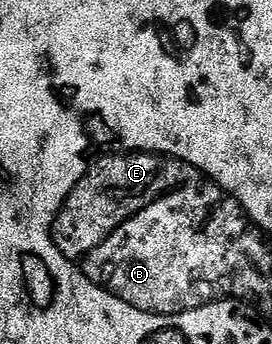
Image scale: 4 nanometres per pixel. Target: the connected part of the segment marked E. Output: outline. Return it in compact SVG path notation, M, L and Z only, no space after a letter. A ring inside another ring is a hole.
M104 146L92 154L88 168L83 169L82 176L71 184L70 192L62 196L50 216L49 225L45 227L50 245L55 247L58 256L64 260L78 256L86 250L94 250L104 244L104 238L112 234L128 220L128 216L140 210L154 194L166 188L166 178L170 182L172 174L184 174L190 168L203 168L203 164L194 164L193 160L179 158L174 154L161 152L161 149L149 146Z

